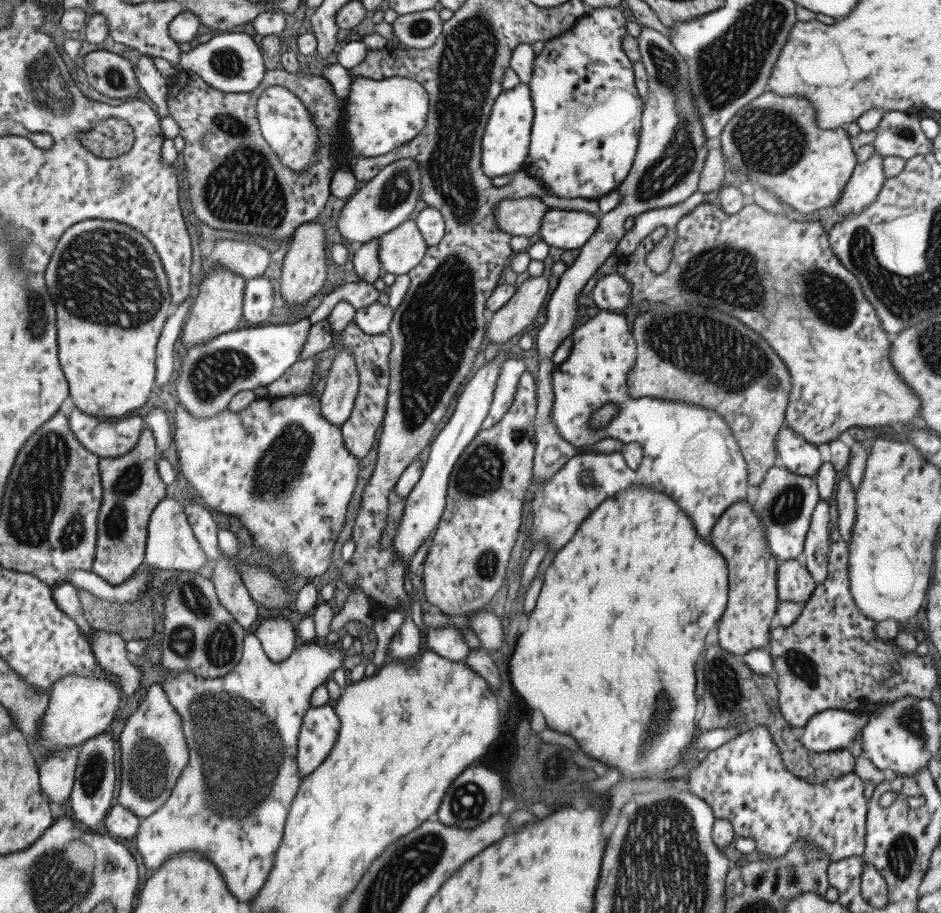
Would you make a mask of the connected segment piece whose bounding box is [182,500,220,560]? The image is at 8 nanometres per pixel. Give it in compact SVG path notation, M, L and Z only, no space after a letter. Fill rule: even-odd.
M186 500L182 506L200 547L208 558L218 560L220 545L218 545L217 530L220 526L215 520L215 514L210 513L207 507L195 503L194 500Z

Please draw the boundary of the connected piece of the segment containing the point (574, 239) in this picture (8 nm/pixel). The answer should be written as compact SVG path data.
M551 209L546 212L538 235L554 253L578 249L595 234L599 218L590 212Z

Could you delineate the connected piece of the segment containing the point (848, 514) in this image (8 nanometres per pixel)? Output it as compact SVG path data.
M846 475L842 476L837 488L838 532L850 544L850 534L856 520L856 492Z

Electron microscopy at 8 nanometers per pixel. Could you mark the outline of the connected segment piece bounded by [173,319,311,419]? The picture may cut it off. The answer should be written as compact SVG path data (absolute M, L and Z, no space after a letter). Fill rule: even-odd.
M308 319L285 325L247 325L245 328L238 328L232 332L216 336L210 342L202 342L188 348L187 355L181 363L182 370L177 373L178 376L174 384L173 394L177 402L182 403L182 407L186 407L186 411L190 411L190 415L199 419L206 419L228 408L230 399L236 393L245 390L253 391L258 387L266 387L272 384L294 363L300 361L300 353L304 349L310 327L311 323Z

